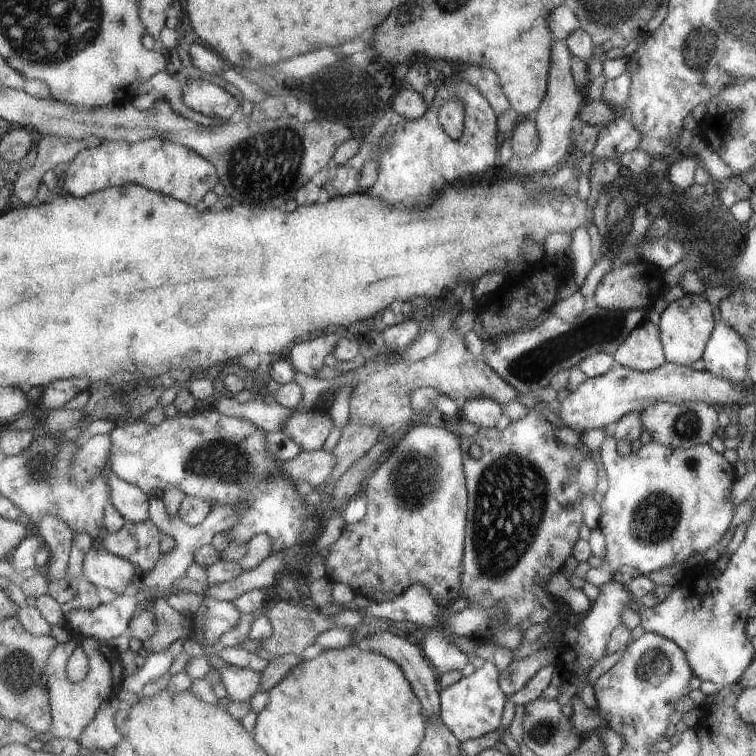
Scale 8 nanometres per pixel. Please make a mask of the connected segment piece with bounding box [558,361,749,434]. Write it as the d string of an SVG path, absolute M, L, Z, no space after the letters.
M665 361L665 364L648 371L636 371L615 362L601 376L586 378L575 390L559 403L558 416L564 427L583 433L593 428L612 427L625 414L641 412L651 404L668 402L671 404L703 403L714 407L741 404L749 399L742 399L741 393L746 383L730 382L721 376L711 376L707 370L697 371L691 367L681 366Z

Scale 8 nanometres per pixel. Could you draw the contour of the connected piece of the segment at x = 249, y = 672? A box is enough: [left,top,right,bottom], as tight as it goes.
[219,665,263,701]

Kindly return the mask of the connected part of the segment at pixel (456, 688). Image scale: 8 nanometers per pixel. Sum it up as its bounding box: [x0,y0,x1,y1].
[438,660,505,743]

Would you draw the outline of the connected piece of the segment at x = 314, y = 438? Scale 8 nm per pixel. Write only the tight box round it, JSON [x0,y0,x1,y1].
[281,410,335,452]

